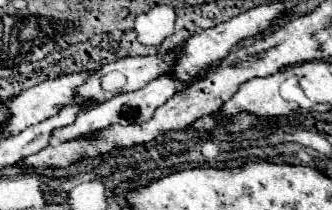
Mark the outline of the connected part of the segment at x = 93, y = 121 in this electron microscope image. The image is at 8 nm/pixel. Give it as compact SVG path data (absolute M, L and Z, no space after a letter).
M160 76L152 82L148 82L144 88L140 90L134 90L134 92L126 92L126 94L118 94L114 96L112 100L106 100L104 104L96 104L84 112L80 112L80 116L76 116L76 120L72 124L68 124L68 128L56 128L56 132L52 132L54 138L58 138L60 142L68 142L72 138L78 138L78 136L84 136L84 134L90 134L94 130L102 130L102 128L108 128L112 124L122 124L122 126L128 126L128 124L142 124L146 120L152 118L154 110L158 106L162 106L170 96L174 96L174 92L180 92L188 82L180 82L180 80L174 80L170 76Z

